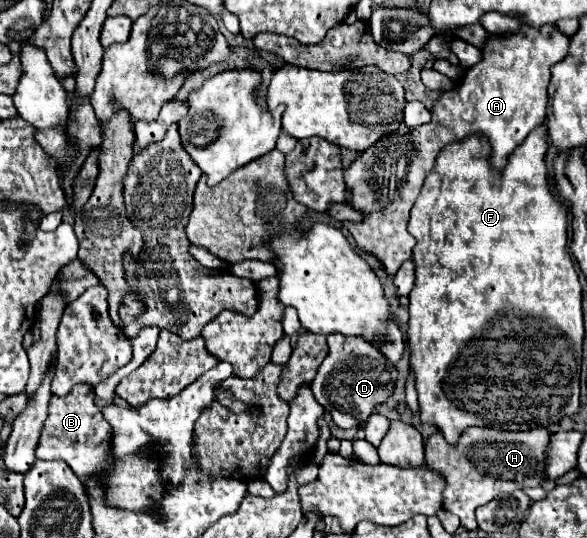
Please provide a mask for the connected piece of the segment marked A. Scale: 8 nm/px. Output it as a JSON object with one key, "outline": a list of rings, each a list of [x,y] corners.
{"outline":[[[520,21],[520,27],[516,31],[506,31],[506,33],[490,33],[486,37],[486,43],[482,47],[482,57],[476,65],[464,71],[460,81],[456,81],[456,87],[450,91],[444,91],[440,99],[432,107],[432,121],[426,125],[420,125],[416,129],[408,129],[406,125],[400,125],[400,129],[392,135],[386,135],[364,151],[360,159],[356,159],[350,169],[344,171],[344,179],[348,183],[348,189],[352,191],[352,207],[356,211],[364,213],[362,223],[344,223],[346,229],[352,233],[358,249],[376,255],[386,271],[394,275],[402,261],[412,259],[412,249],[414,249],[414,239],[408,233],[406,225],[410,219],[410,209],[420,193],[420,187],[426,179],[426,175],[434,167],[434,159],[438,151],[452,141],[464,139],[466,135],[472,133],[484,133],[488,141],[492,143],[492,165],[496,169],[502,169],[506,165],[508,155],[526,139],[526,135],[542,125],[546,121],[546,105],[548,105],[548,83],[550,83],[550,67],[558,61],[562,61],[568,55],[568,45],[570,37],[562,33],[556,25],[542,25],[542,27],[532,27]]]}

